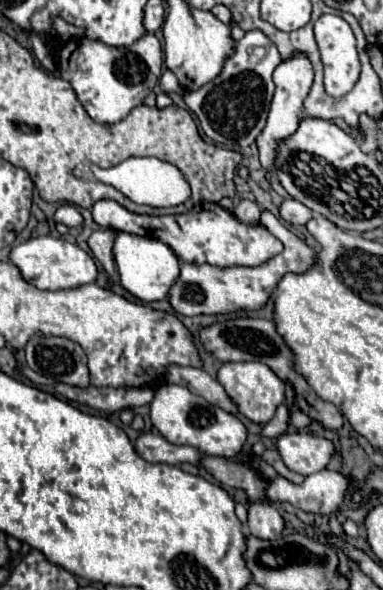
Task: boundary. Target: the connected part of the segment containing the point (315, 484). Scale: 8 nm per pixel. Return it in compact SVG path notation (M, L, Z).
M322 469L318 473L312 473L308 477L304 477L302 483L292 483L288 481L286 477L280 477L276 475L274 479L268 481L268 487L264 491L266 499L270 501L280 501L280 503L290 503L306 513L312 513L312 515L330 515L334 511L338 511L340 503L344 501L344 495L348 493L348 489L354 485L354 479L346 477L344 473L340 471L330 471L330 469Z

